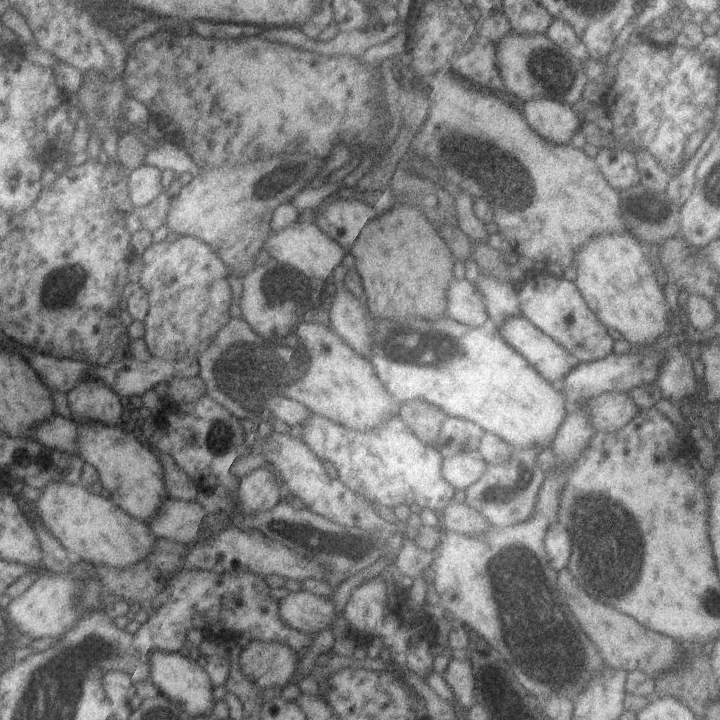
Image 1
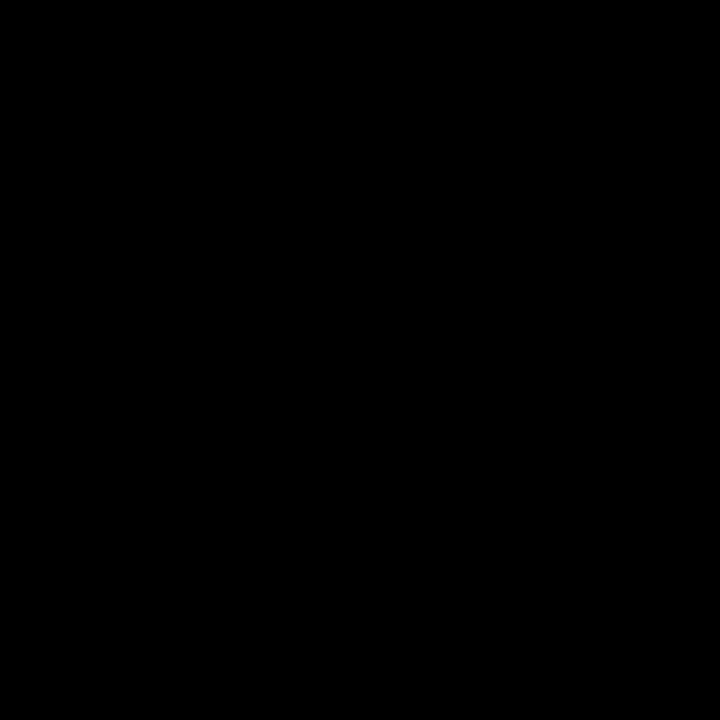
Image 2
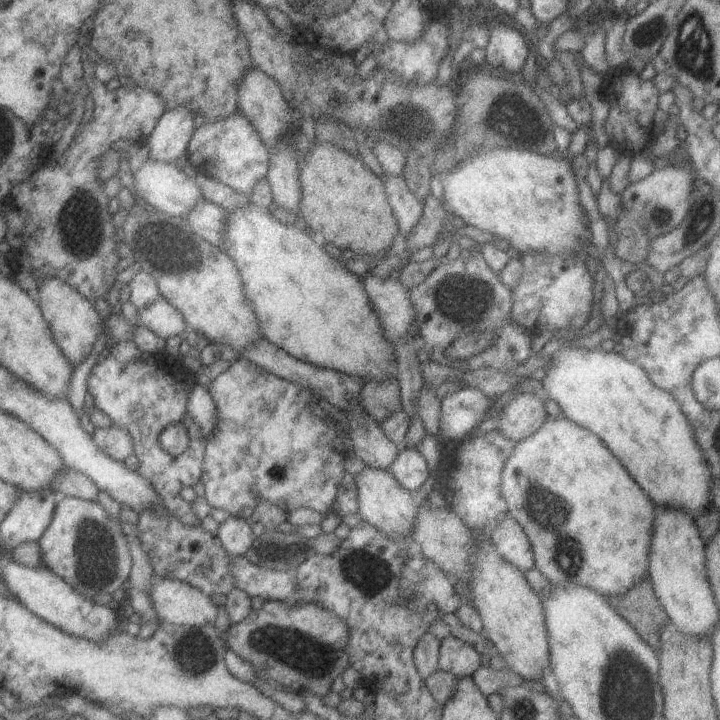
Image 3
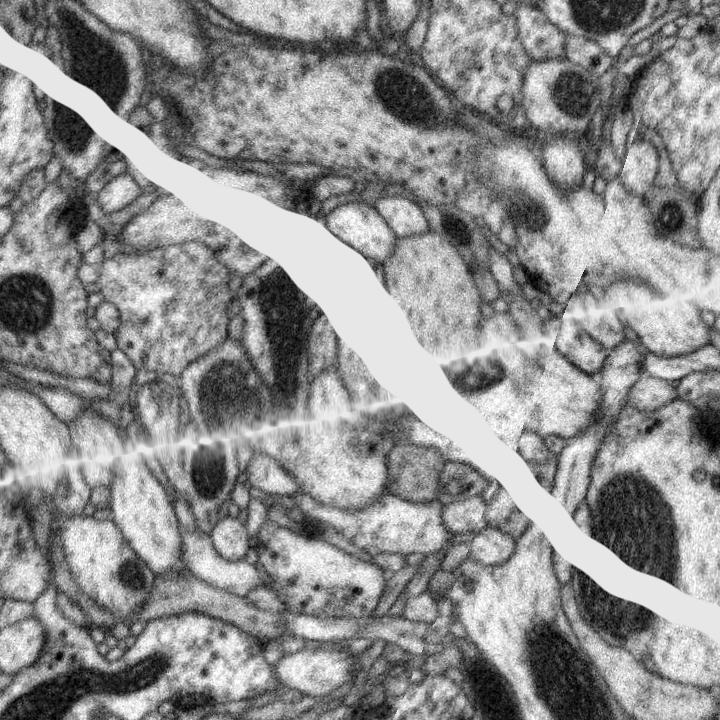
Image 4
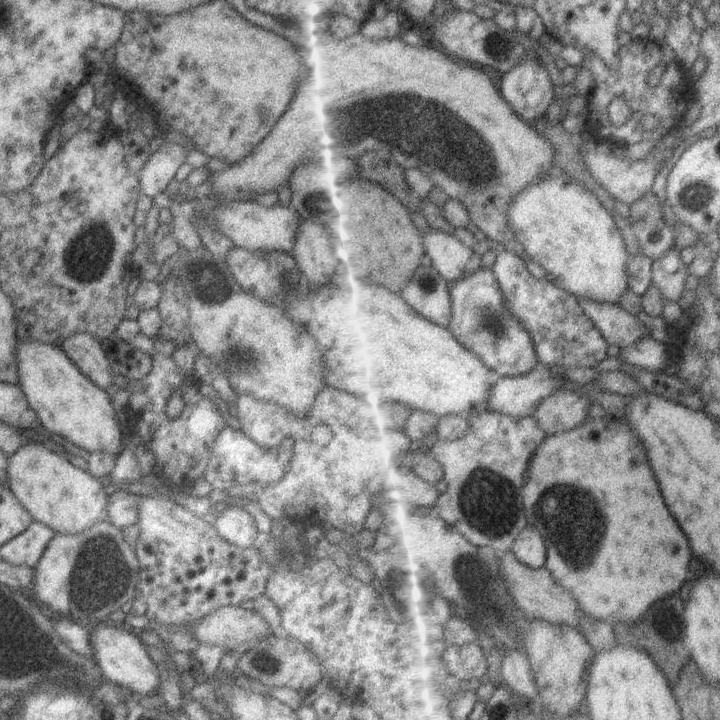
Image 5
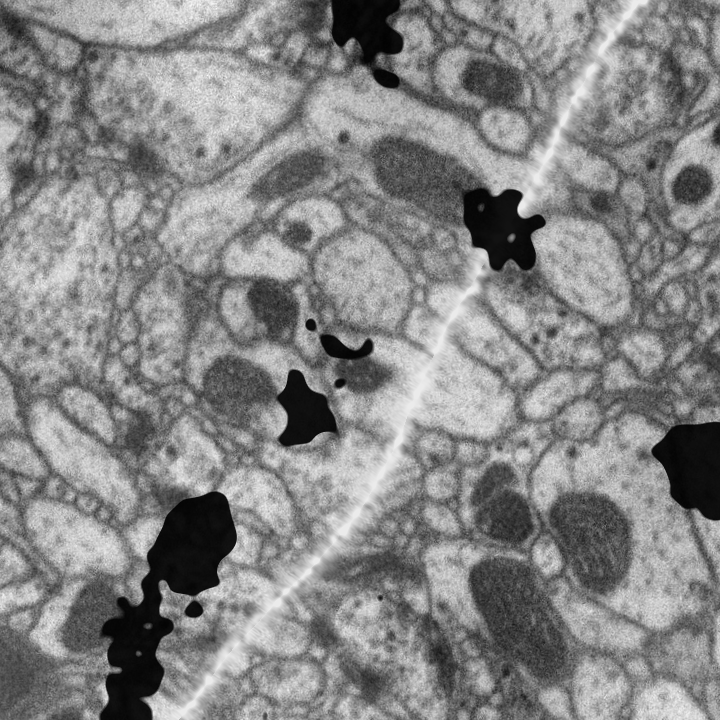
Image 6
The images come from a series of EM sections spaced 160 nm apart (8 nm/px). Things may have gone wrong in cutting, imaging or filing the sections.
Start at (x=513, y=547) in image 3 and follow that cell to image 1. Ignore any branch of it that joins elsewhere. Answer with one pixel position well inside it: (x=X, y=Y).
(x=557, y=543)

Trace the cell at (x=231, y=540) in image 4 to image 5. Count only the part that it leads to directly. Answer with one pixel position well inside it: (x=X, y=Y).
(x=236, y=526)

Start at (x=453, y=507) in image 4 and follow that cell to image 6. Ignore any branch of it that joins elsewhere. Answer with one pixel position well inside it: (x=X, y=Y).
(x=442, y=483)

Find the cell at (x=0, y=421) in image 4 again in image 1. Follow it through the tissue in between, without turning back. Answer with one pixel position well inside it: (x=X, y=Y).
(x=14, y=400)

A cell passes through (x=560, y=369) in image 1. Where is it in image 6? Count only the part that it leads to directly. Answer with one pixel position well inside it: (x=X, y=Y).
(x=480, y=335)

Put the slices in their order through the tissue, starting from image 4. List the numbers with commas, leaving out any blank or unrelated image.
4, 1, 6, 5, 3

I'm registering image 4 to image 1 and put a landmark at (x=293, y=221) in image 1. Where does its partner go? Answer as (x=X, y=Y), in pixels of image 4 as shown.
(x=327, y=195)

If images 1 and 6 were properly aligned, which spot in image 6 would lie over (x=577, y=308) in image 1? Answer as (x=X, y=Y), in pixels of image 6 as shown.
(x=562, y=317)

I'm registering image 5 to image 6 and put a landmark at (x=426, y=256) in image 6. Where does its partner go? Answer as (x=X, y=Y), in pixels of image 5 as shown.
(x=448, y=230)

